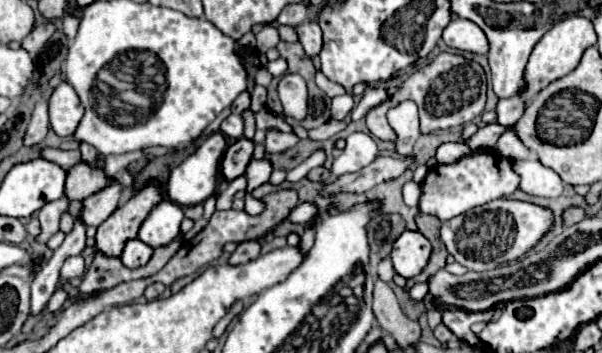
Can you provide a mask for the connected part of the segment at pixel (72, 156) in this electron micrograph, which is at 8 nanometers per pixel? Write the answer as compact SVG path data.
M43 147L39 153L47 161L53 161L63 169L71 169L73 165L77 165L81 161L81 153L79 151L63 151L63 149L55 149L55 147Z

